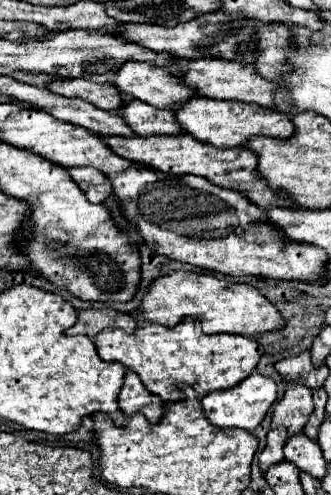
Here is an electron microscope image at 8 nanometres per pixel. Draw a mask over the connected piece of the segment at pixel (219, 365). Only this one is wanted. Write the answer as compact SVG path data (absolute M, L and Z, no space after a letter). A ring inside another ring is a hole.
M185 318L175 328L165 328L161 324L147 324L137 328L133 334L123 330L107 328L95 338L97 352L105 362L121 362L123 366L131 368L139 374L145 388L157 394L163 402L179 402L183 400L181 384L193 386L201 396L233 388L245 376L249 376L259 358L261 358L261 344L253 338L237 336L237 334L203 334L201 326L193 318Z

